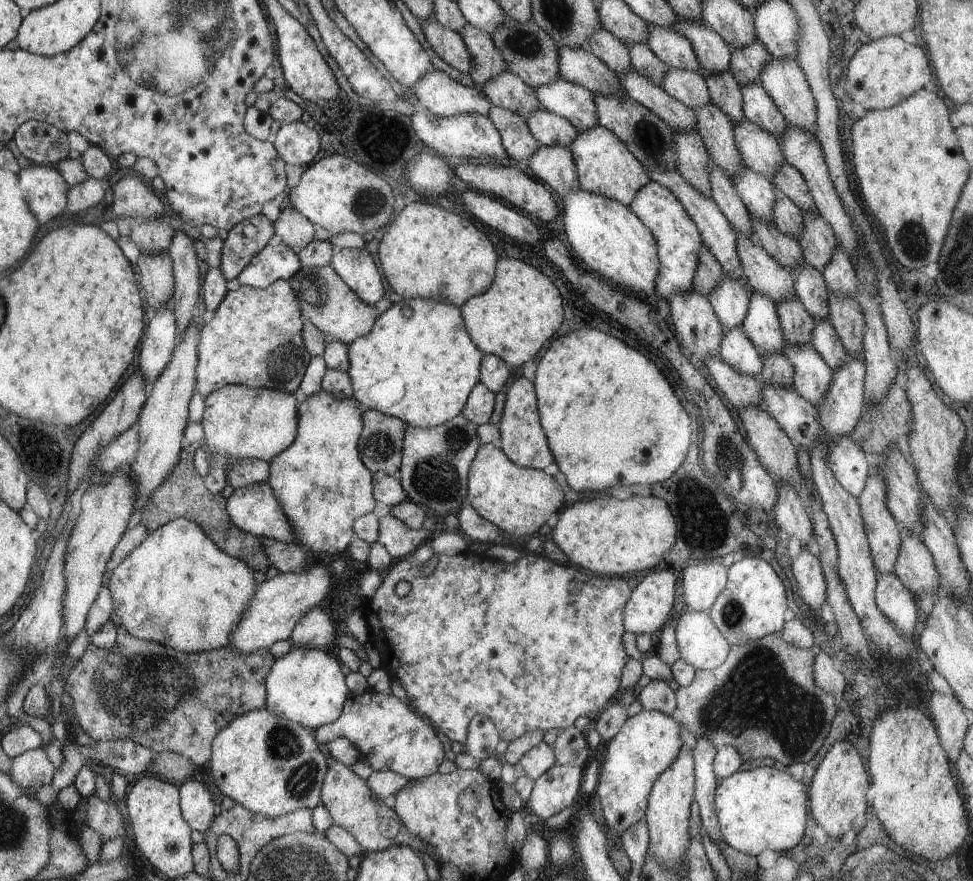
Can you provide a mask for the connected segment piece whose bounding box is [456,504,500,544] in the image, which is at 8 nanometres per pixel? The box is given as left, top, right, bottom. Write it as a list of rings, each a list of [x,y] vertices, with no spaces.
[[[472,505],[462,507],[456,516],[459,520],[459,531],[464,532],[474,542],[494,542],[500,536],[500,529],[480,516]]]

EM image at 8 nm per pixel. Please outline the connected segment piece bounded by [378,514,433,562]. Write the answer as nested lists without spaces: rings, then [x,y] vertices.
[[[386,514],[379,518],[378,542],[390,553],[394,562],[416,550],[433,533],[424,528],[413,529],[401,520]]]

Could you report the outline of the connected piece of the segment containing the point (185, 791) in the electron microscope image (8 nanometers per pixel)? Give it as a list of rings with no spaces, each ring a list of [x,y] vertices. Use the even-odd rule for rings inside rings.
[[[190,779],[184,782],[181,788],[181,807],[194,831],[203,833],[215,820],[210,792],[200,782],[192,782]]]

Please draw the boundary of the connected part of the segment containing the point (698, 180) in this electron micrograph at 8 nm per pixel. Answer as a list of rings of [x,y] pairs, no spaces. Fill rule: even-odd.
[[[697,129],[673,133],[675,142],[677,171],[696,190],[699,190],[706,198],[712,198],[710,176],[710,163],[707,148],[702,142],[701,134]]]

